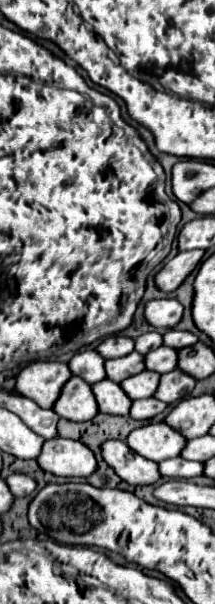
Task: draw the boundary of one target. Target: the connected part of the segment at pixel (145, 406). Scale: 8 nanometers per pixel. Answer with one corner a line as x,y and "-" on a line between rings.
146,398
146,400
134,400
132,408
130,408
130,416
136,420
146,420
146,418
154,418
160,412
166,410
168,404
162,404
162,400
156,398

